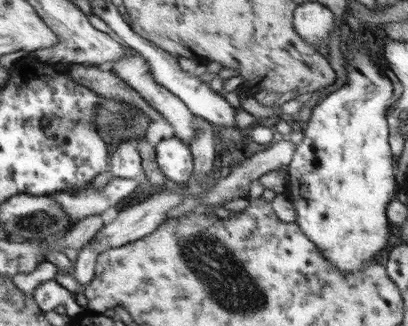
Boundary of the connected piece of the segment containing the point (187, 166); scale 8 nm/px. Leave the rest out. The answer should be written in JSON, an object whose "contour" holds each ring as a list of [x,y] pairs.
{"contour":[[[176,137],[164,139],[155,147],[156,161],[162,173],[179,186],[186,186],[192,175],[192,154],[187,143]]]}

